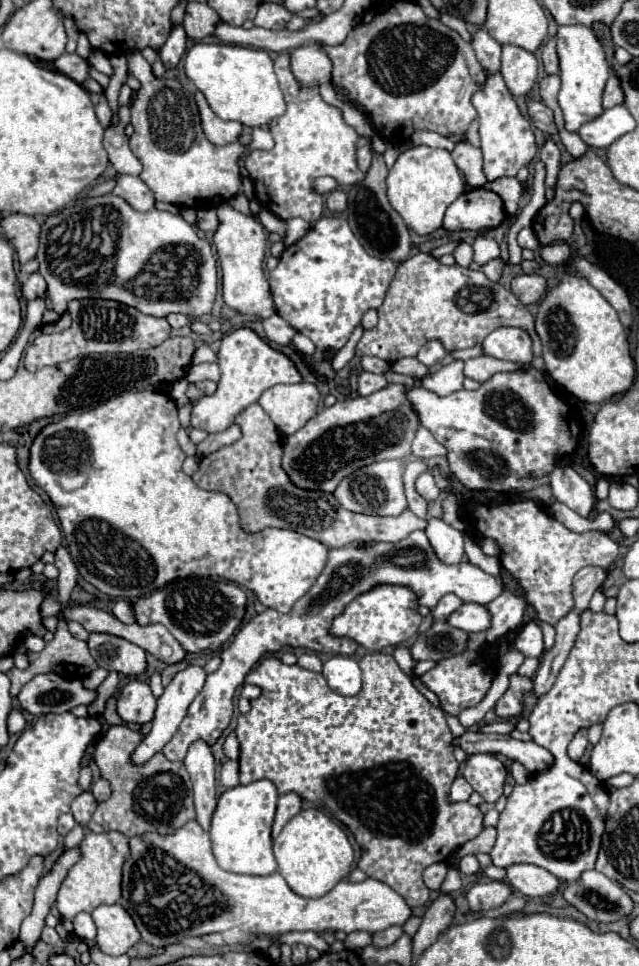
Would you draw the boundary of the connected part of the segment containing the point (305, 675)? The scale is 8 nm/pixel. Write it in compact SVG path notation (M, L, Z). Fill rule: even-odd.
M368 653L360 659L360 669L362 671L362 689L358 695L354 697L342 697L342 695L336 695L328 689L326 685L326 679L320 675L320 673L314 673L314 671L308 671L308 669L302 669L300 665L284 665L278 657L264 657L254 669L248 671L246 675L246 683L250 685L256 685L260 687L260 697L258 699L252 699L250 705L252 709L246 713L246 715L240 715L238 717L238 727L236 727L236 735L238 735L238 741L240 741L240 783L242 785L248 785L252 781L258 781L258 779L270 779L276 789L278 789L278 795L286 795L286 793L296 793L300 795L302 799L314 803L316 807L328 811L336 821L344 823L352 833L354 833L354 839L358 841L358 845L362 847L362 857L358 861L358 867L370 877L370 879L376 879L376 881L382 881L386 885L390 885L402 899L406 899L406 903L410 907L420 907L428 901L430 897L430 891L426 889L426 885L422 883L422 871L428 867L428 865L434 865L434 863L440 863L440 861L446 861L460 845L468 843L470 839L474 839L476 835L480 835L484 831L484 813L470 805L468 801L464 803L452 803L448 801L448 793L450 793L450 785L454 781L454 777L458 775L458 769L460 769L460 763L456 761L454 757L454 735L444 719L444 711L430 705L426 701L426 697L414 687L414 683L410 681L410 677L406 677L406 673L402 673L394 661L392 655L388 653Z

